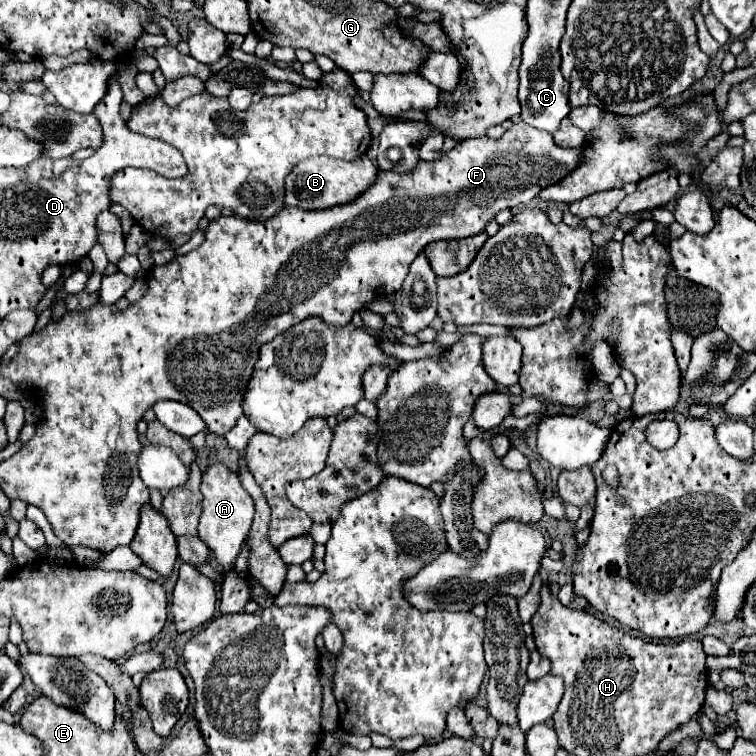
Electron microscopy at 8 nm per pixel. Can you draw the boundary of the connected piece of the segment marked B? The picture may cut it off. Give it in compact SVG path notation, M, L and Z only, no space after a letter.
M364 155L354 161L342 161L332 157L308 157L298 161L290 175L286 177L286 205L300 209L328 209L338 203L346 203L356 199L362 191L368 189L376 179L376 167Z

